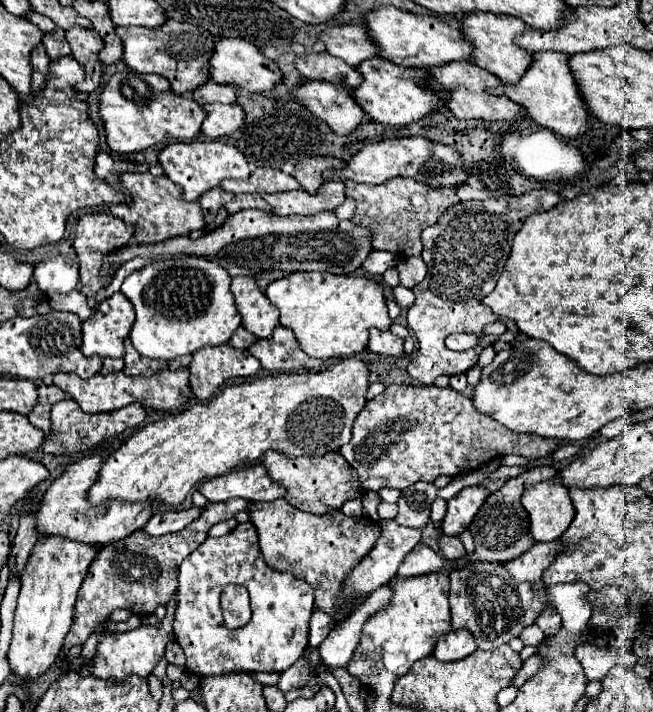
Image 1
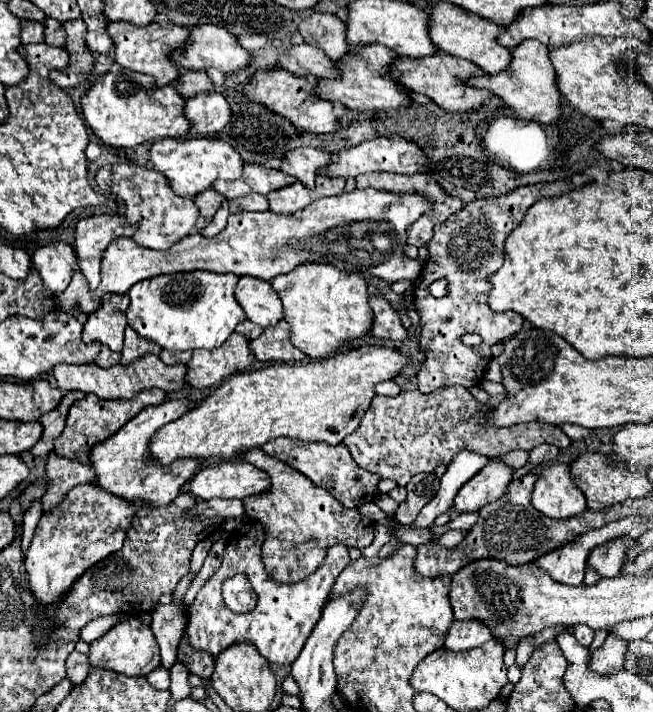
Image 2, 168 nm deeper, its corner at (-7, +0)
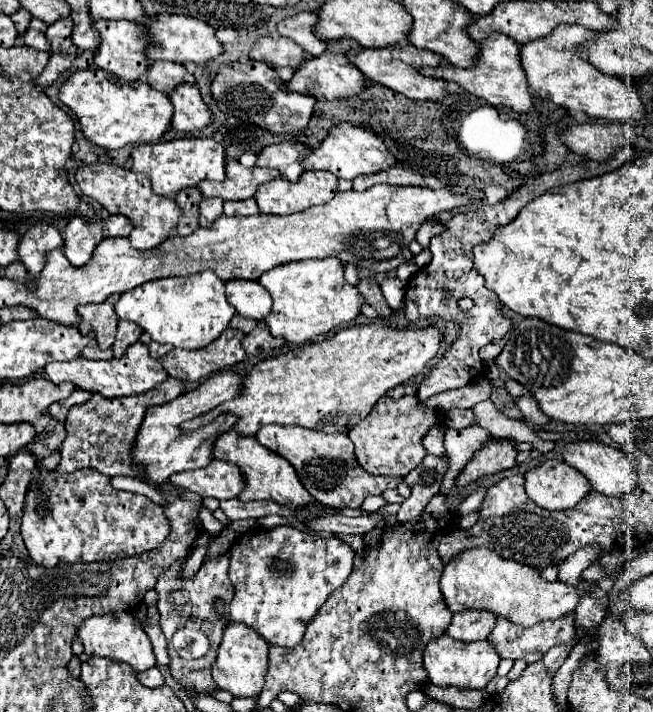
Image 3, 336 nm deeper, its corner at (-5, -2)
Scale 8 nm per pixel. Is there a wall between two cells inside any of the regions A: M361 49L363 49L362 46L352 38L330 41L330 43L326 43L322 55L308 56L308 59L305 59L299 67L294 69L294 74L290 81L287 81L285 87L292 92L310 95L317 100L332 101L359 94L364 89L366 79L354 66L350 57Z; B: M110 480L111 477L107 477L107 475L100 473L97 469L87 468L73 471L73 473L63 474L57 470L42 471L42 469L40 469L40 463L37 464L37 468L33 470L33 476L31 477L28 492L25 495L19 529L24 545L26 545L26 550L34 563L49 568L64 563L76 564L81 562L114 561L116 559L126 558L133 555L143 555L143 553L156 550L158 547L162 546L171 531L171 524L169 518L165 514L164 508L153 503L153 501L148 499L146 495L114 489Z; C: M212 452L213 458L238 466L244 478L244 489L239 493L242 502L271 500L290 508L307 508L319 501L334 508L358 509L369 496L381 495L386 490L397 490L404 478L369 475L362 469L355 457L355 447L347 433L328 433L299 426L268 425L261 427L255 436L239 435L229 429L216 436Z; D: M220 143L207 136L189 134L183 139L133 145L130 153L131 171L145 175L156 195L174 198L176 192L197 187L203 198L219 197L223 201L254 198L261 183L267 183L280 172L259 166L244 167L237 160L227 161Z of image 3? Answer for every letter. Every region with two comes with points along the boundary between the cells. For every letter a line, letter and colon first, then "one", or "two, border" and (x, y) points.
A: one
B: one
C: two, border (255, 435), (255, 438), (261, 444), (280, 454), (289, 463), (304, 489), (315, 501)
D: two, border (227, 161), (224, 165), (223, 179), (218, 181), (205, 179), (197, 186)

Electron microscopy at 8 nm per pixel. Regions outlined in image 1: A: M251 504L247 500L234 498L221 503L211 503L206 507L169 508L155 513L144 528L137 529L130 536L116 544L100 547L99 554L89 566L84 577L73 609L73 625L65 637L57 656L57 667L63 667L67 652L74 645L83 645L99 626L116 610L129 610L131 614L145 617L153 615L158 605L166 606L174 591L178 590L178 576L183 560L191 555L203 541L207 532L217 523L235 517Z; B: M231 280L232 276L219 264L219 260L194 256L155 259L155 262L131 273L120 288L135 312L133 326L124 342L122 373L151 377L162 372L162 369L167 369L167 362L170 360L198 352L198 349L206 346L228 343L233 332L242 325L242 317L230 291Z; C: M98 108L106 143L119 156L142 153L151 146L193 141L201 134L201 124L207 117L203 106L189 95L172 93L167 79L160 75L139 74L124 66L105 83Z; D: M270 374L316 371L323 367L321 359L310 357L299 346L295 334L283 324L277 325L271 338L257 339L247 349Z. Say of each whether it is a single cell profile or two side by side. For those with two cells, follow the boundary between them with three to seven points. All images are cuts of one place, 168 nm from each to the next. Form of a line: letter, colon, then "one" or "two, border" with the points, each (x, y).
A: two, border (204, 508), (196, 518), (177, 531), (166, 532), (161, 535), (149, 535), (144, 528)
B: two, border (129, 338), (130, 343), (144, 356), (167, 361)
C: one
D: one

